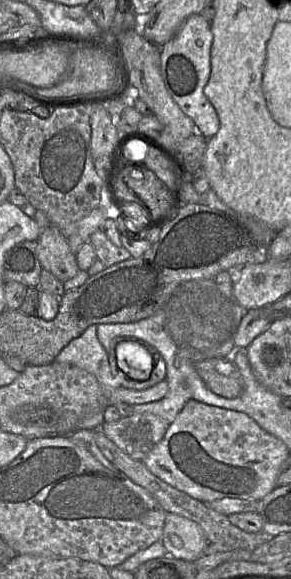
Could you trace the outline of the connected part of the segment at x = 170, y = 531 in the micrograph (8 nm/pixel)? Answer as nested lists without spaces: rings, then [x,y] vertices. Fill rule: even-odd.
[[[167,513],[162,543],[171,557],[195,562],[202,556],[209,541],[197,523],[180,515]]]

